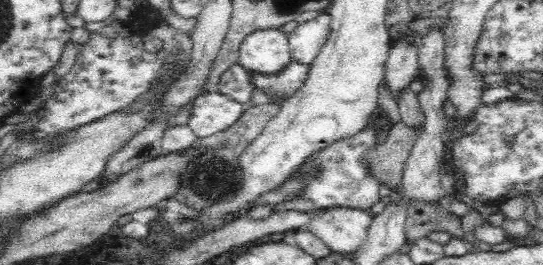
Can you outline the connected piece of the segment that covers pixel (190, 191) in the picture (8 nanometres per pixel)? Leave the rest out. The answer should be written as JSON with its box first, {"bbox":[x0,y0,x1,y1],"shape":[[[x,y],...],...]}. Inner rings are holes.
{"bbox":[174,102,280,211],"shape":[[[272,102],[252,106],[243,111],[236,123],[232,123],[228,129],[208,135],[208,137],[196,137],[194,143],[191,143],[186,150],[174,152],[174,154],[183,154],[187,151],[197,151],[197,155],[180,174],[180,188],[175,194],[176,200],[184,206],[198,211],[202,211],[214,203],[230,201],[242,185],[241,175],[244,172],[242,172],[242,164],[238,161],[240,155],[261,134],[270,119],[279,112],[280,106],[280,104],[272,104]]]}

